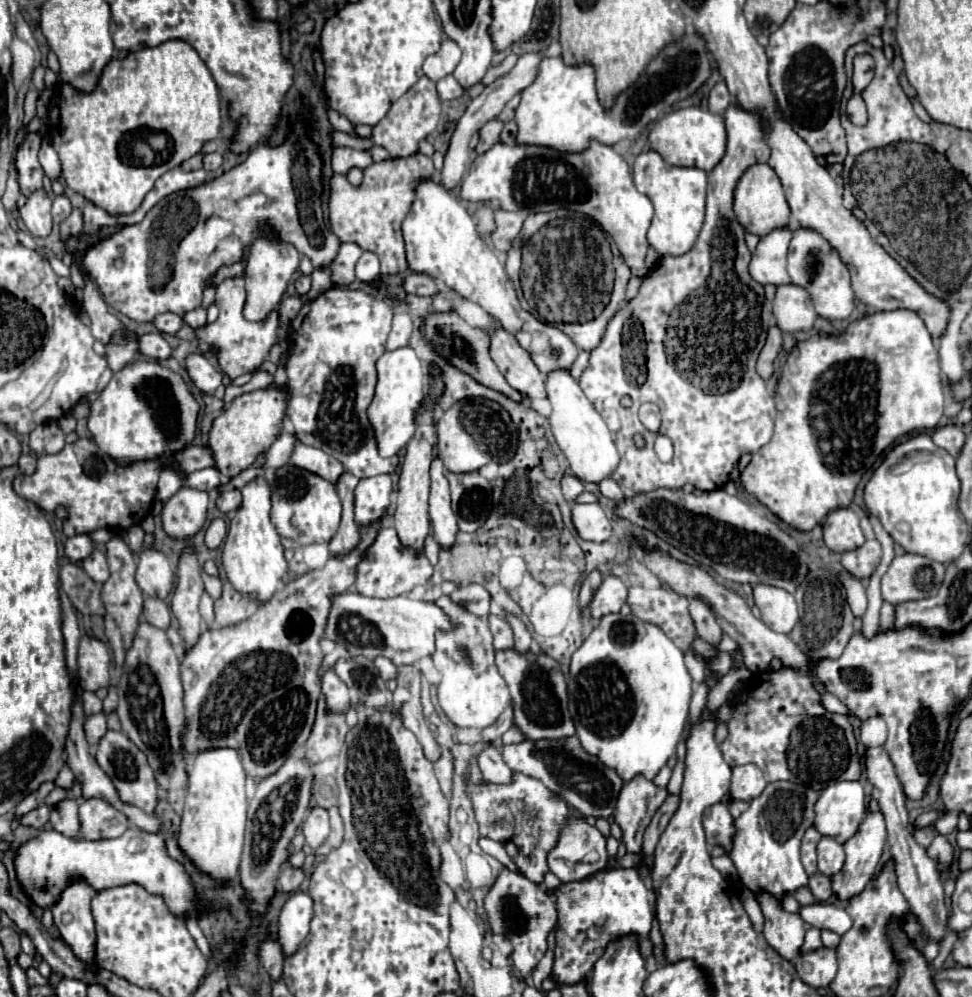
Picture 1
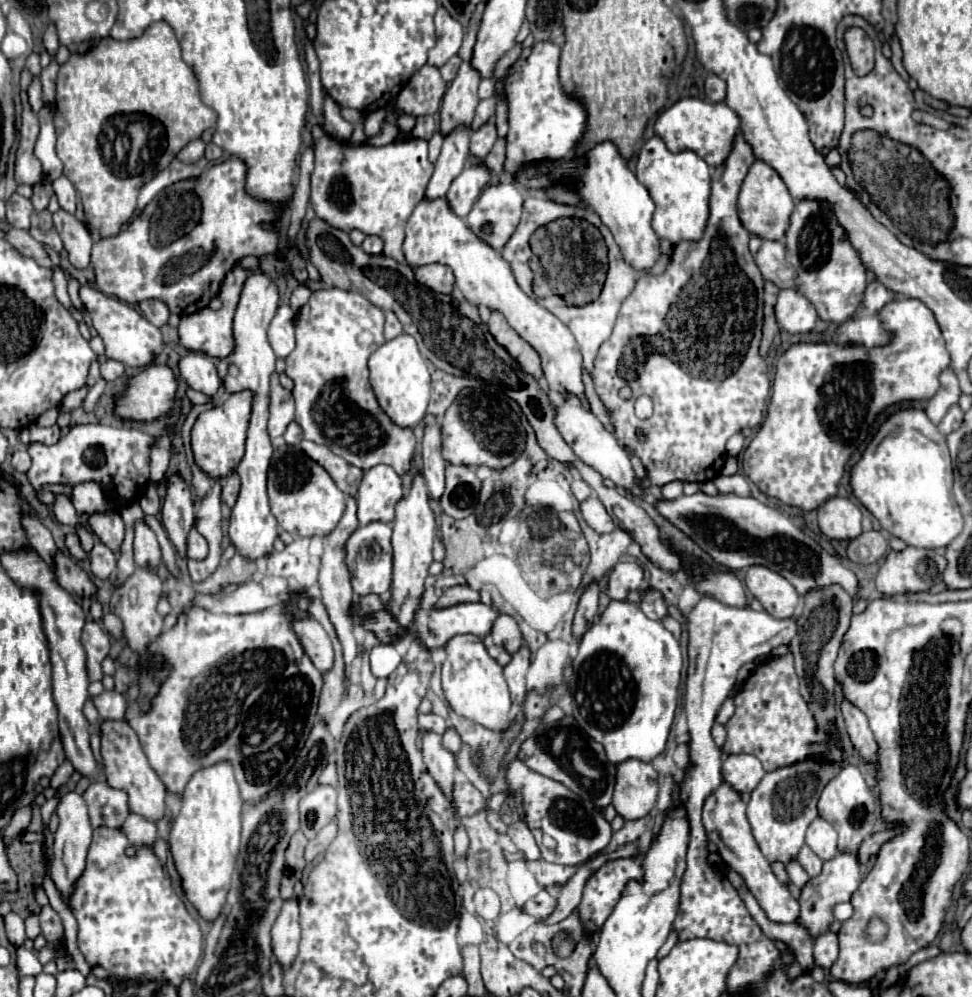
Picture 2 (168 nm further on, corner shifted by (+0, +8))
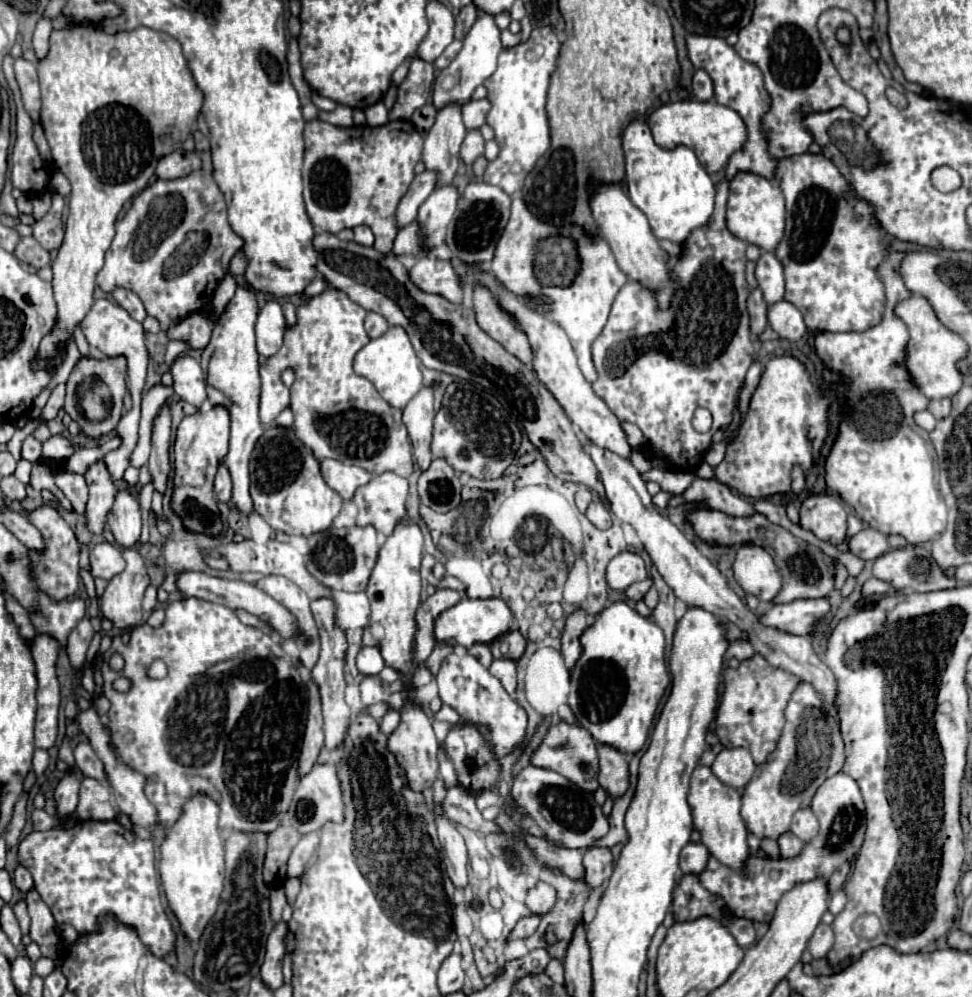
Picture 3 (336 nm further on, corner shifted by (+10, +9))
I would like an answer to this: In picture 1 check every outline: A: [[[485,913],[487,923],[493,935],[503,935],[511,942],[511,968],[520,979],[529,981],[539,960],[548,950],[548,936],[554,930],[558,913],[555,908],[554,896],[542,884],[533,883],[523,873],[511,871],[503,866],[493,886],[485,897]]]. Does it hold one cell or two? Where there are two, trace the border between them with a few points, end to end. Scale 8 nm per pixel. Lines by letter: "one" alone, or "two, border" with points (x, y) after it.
A: one

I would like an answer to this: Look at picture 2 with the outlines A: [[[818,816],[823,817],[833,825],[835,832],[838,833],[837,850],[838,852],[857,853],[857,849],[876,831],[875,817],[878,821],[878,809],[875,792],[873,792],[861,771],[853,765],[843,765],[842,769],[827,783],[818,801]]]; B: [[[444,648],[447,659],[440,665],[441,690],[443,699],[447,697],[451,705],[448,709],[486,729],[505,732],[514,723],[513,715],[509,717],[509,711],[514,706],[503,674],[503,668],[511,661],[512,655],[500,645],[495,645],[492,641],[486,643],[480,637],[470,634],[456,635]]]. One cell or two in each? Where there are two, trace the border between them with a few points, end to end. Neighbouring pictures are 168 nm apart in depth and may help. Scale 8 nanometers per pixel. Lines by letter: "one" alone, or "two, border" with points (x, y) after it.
A: one
B: two, border (486, 643), (486, 650), (503, 666)

